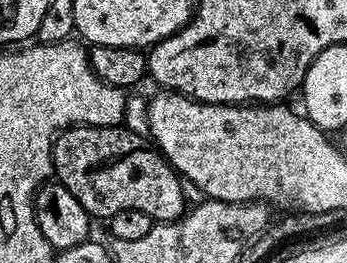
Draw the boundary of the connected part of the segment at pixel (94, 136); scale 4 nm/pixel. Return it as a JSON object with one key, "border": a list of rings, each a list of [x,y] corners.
{"border":[[[76,126],[62,129],[56,135],[55,147],[51,149],[51,163],[54,179],[63,184],[65,190],[69,190],[69,194],[73,194],[73,198],[77,198],[77,202],[81,202],[81,206],[85,206],[85,210],[93,218],[110,218],[113,214],[121,214],[121,210],[141,210],[141,214],[149,214],[153,222],[166,222],[178,220],[189,204],[182,192],[183,180],[163,153],[148,143],[142,135],[131,132],[124,126]]]}

